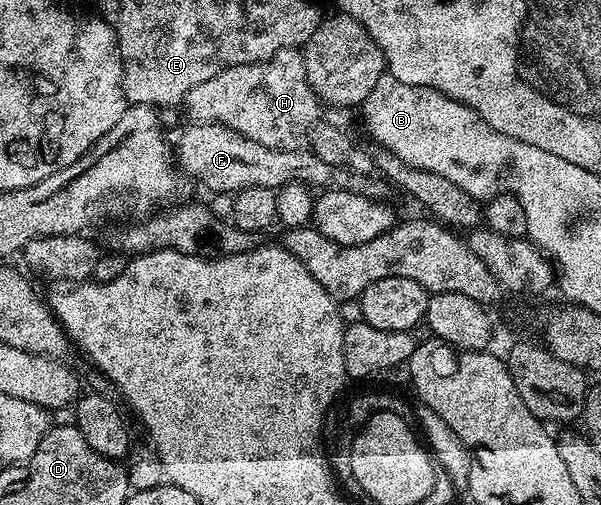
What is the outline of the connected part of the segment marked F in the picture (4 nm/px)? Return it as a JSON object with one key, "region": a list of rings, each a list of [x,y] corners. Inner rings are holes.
{"region":[[[191,122],[173,138],[173,158],[184,175],[196,178],[203,186],[219,194],[234,195],[245,188],[269,188],[278,191],[291,183],[302,183],[308,188],[330,188],[357,192],[366,198],[386,199],[389,183],[374,173],[358,175],[348,168],[325,164],[325,160],[313,156],[310,149],[274,150],[257,144],[238,134],[233,128],[216,122]]]}

